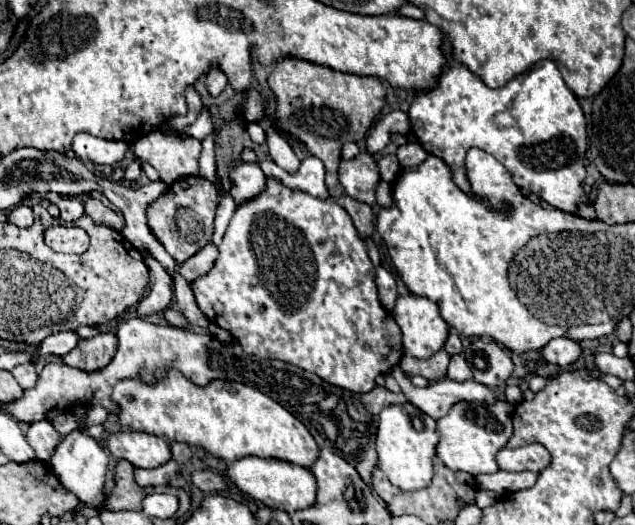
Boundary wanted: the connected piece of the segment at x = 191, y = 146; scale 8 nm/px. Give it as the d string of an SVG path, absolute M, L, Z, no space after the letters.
M151 131L149 135L145 135L145 137L141 137L141 139L137 141L135 151L137 151L137 155L139 155L141 161L147 161L149 165L153 165L153 167L159 171L163 183L171 185L171 183L177 181L179 177L198 174L198 161L202 151L202 143L191 136L180 138L172 135L165 135L165 133L159 133L159 131L157 131L157 133Z

